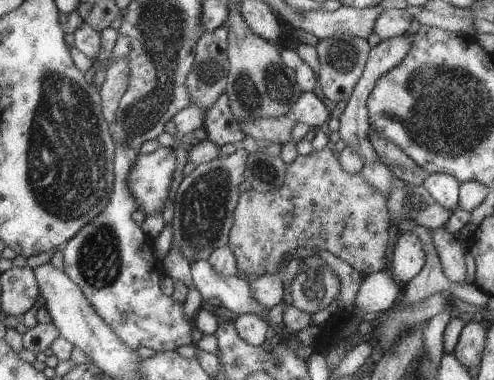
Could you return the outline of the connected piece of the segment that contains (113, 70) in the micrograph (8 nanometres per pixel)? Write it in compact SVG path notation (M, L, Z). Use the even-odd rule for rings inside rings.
M120 57L112 61L105 71L105 81L99 93L104 118L111 126L112 123L116 123L116 111L118 111L120 99L128 90L128 77L130 76L128 59Z

